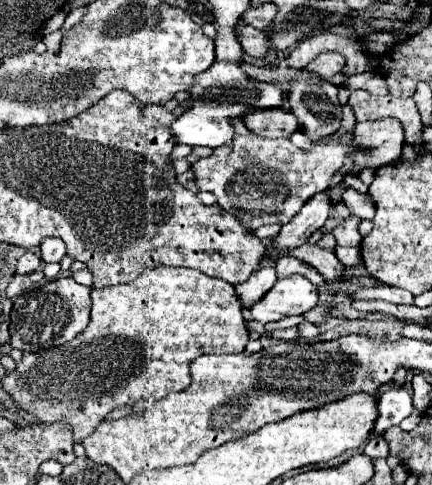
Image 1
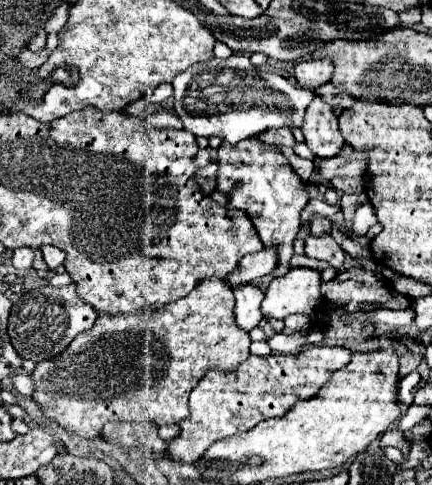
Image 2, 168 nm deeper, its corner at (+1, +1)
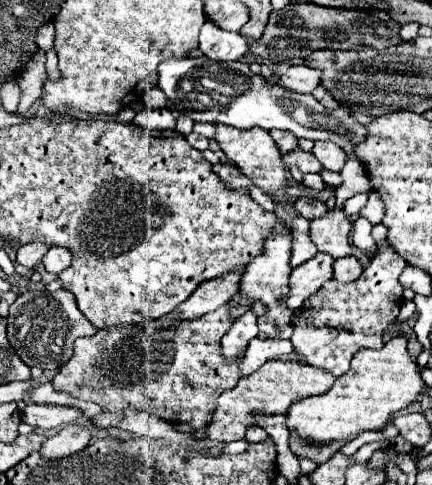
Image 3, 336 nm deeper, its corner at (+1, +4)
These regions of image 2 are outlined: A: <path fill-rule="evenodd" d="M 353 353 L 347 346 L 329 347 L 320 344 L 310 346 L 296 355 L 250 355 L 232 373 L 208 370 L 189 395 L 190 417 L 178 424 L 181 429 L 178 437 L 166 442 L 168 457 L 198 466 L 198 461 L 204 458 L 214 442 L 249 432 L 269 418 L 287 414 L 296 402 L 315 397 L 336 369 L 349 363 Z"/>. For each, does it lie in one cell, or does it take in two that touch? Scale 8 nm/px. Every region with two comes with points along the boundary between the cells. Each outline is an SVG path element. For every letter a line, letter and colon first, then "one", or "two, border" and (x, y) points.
A: one

